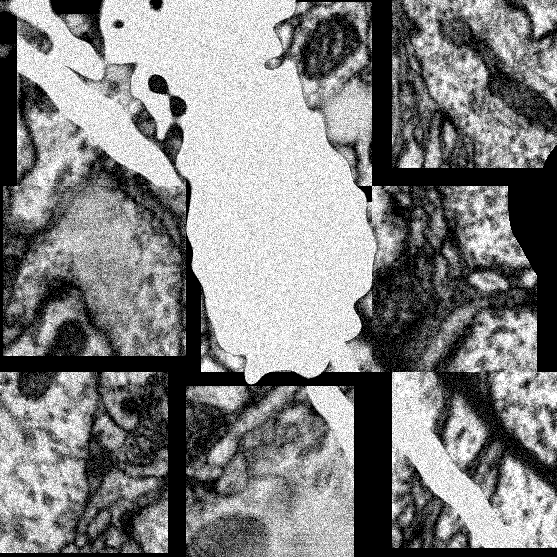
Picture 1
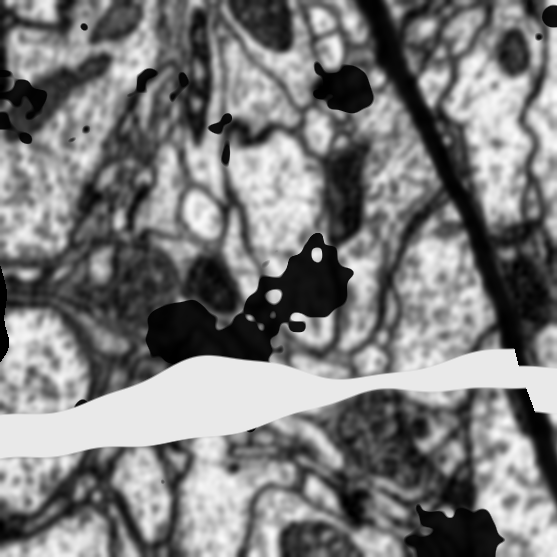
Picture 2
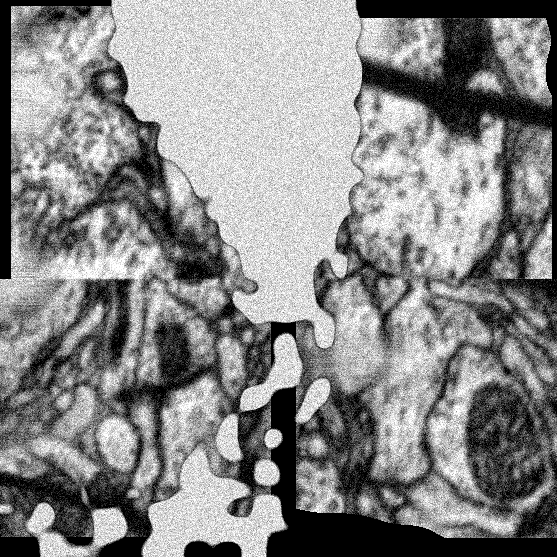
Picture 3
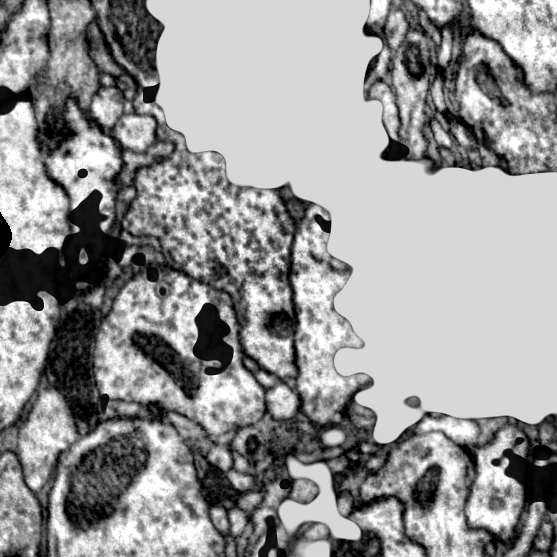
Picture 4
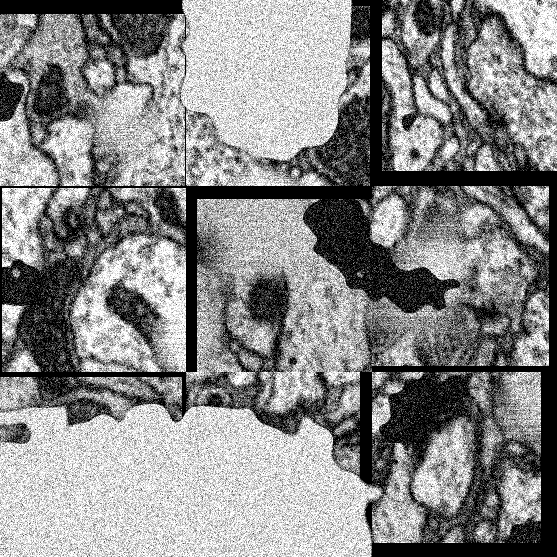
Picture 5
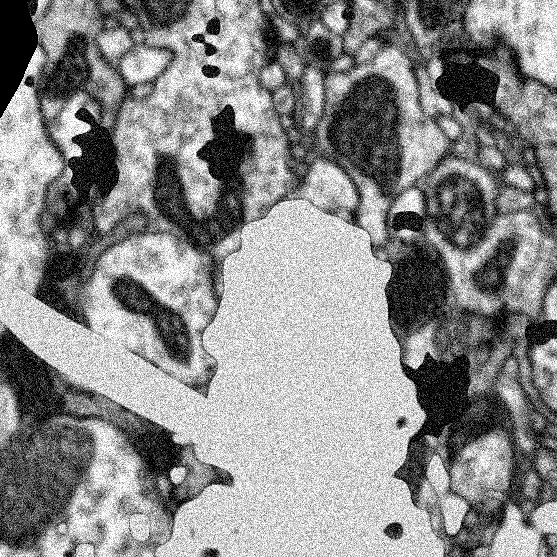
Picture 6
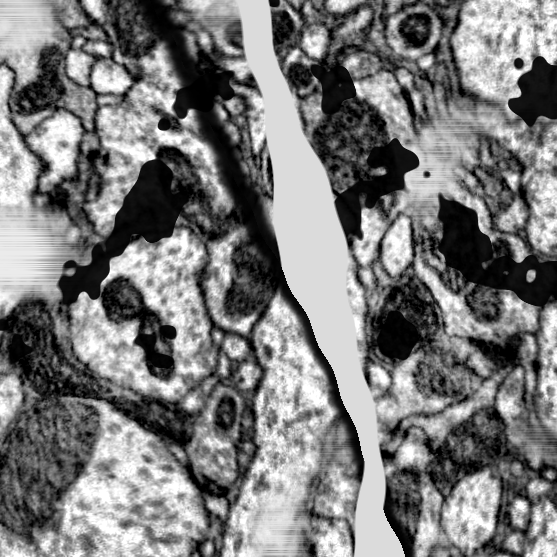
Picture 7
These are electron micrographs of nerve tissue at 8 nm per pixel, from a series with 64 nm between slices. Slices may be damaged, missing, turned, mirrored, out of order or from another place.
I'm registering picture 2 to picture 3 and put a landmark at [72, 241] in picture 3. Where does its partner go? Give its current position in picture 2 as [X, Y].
[435, 238]

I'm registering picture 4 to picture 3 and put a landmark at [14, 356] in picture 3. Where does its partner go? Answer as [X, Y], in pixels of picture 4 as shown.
[519, 144]

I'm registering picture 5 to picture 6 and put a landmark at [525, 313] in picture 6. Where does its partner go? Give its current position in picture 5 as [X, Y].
[507, 318]

